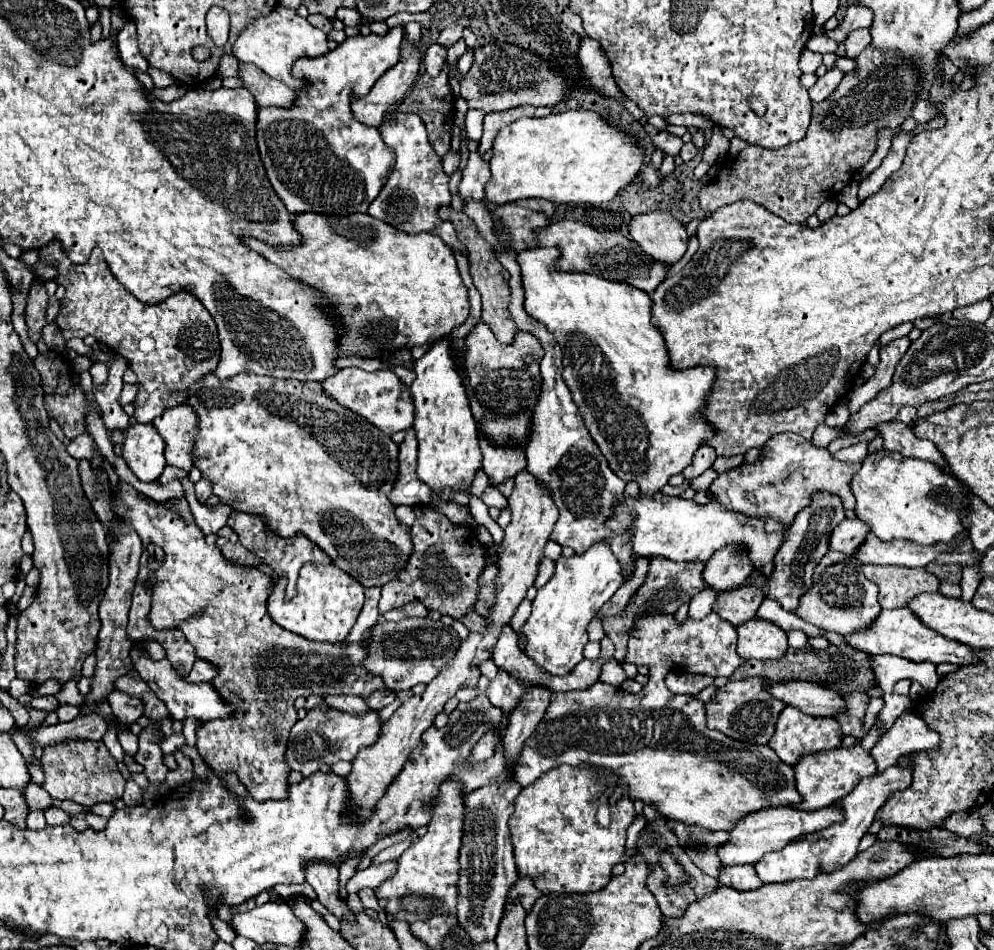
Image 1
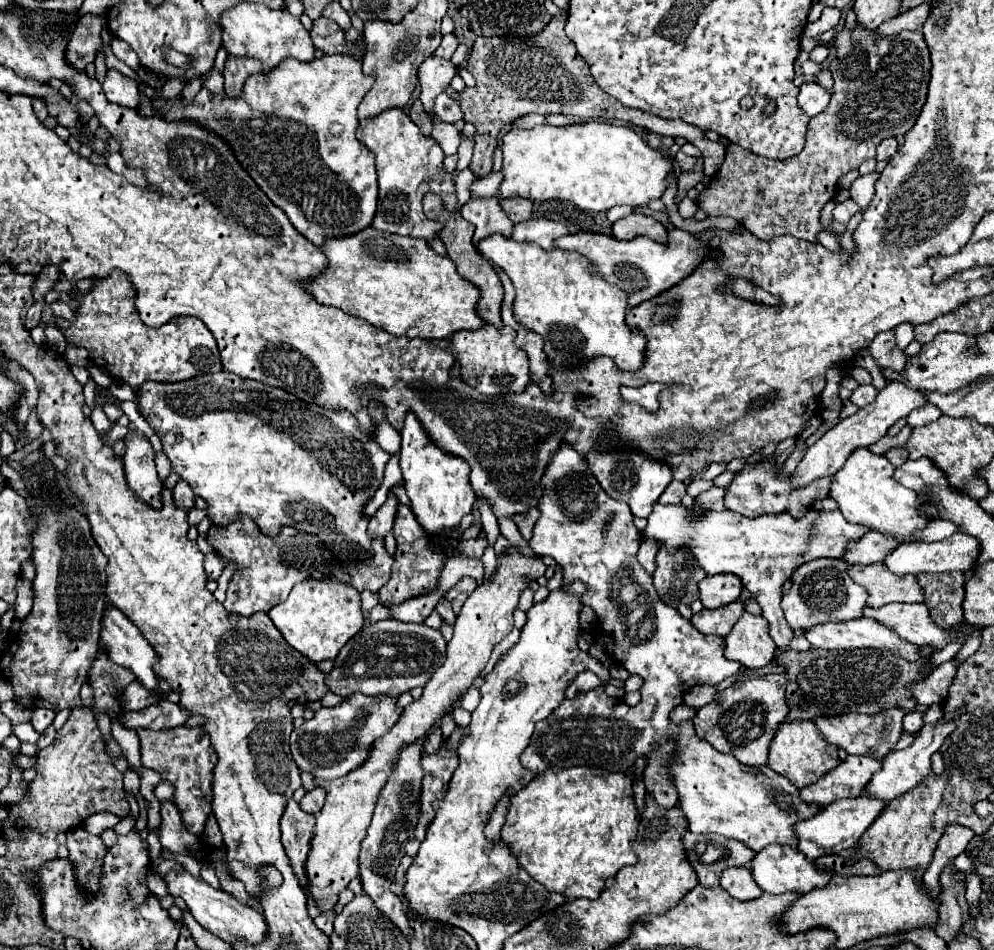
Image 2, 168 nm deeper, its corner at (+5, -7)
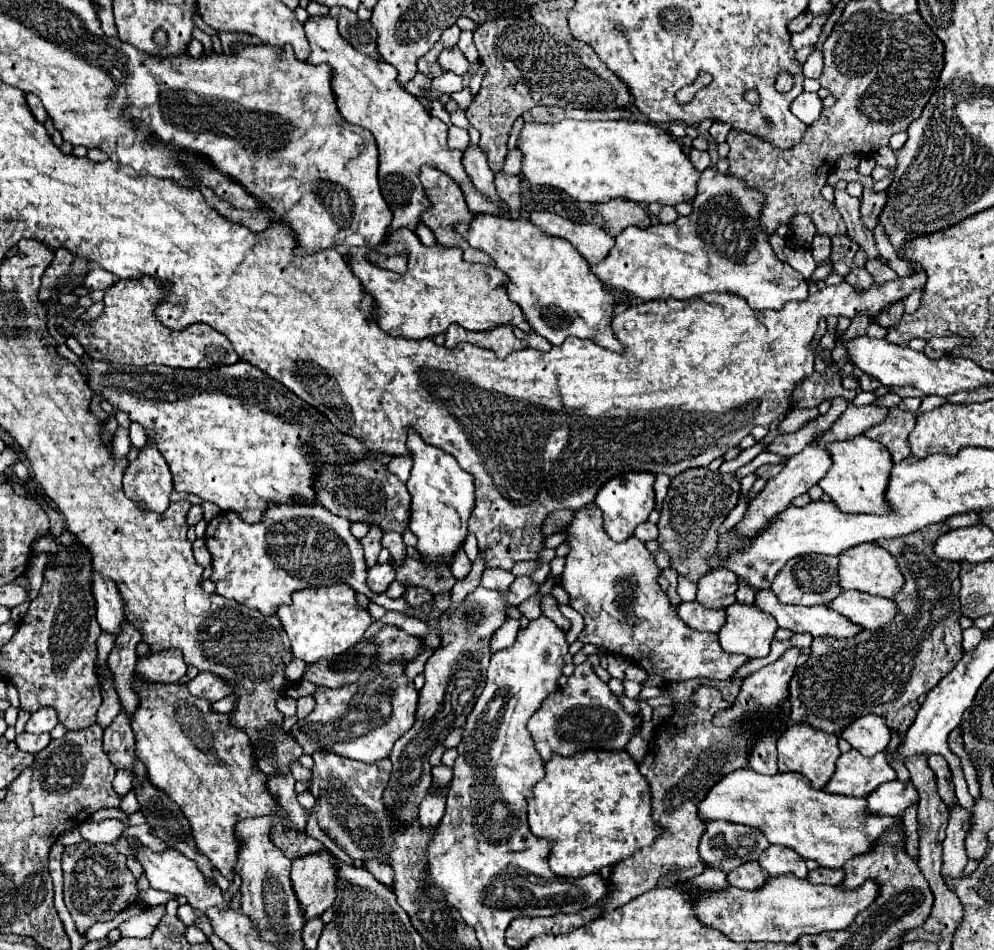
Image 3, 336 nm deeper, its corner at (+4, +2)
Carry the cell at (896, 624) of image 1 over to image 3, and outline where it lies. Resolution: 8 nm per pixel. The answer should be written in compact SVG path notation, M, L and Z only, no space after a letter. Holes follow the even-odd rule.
M769 589L755 593L755 605L761 611L773 615L779 627L789 629L793 633L811 633L813 637L829 635L835 639L847 639L849 635L857 635L861 631L861 627L853 625L849 619L827 607L783 605Z

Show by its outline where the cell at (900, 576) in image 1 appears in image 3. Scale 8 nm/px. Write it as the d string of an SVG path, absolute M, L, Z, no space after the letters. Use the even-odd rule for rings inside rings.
M865 543L865 545L851 547L849 551L843 551L839 555L837 571L839 571L841 589L857 589L857 591L863 591L869 595L893 597L901 591L901 585L903 585L903 575L895 563L895 559L875 543Z

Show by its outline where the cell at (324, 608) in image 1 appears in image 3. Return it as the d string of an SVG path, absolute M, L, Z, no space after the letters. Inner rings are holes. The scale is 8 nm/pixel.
M345 583L297 591L291 605L279 607L277 617L285 633L289 635L293 655L297 659L303 659L305 663L315 663L323 657L335 657L339 653L345 653L349 647L355 647L363 639L363 633L373 623L369 611L357 605L355 591L351 587L345 587Z

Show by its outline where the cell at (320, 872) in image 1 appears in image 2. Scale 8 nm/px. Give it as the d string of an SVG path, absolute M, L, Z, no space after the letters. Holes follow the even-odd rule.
M290 800L284 808L280 824L282 824L282 844L292 862L294 874L298 876L304 892L308 892L308 876L304 872L304 864L306 864L306 858L310 852L314 816L302 812L300 804L296 800Z

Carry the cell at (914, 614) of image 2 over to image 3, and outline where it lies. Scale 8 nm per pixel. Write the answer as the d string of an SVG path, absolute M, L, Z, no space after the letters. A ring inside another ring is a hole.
M841 591L833 603L825 603L825 607L837 611L839 615L845 615L861 629L879 629L893 621L897 607L893 599L885 597L871 597L869 593L861 591Z

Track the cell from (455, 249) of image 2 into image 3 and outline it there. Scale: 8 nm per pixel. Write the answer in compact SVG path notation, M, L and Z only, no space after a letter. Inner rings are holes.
M421 167L421 183L423 183L423 189L425 189L425 195L429 199L429 207L421 213L421 221L433 231L435 239L437 239L437 245L443 245L443 247L455 247L455 243L463 249L463 259L467 263L485 263L485 265L491 265L493 261L489 259L489 255L485 255L483 251L477 251L473 247L469 247L469 243L457 233L453 231L453 225L455 223L469 223L473 219L473 213L469 211L467 203L465 203L465 197L463 197L463 191L461 187L449 179L449 175L445 175L443 171L439 169L433 169L433 167Z

